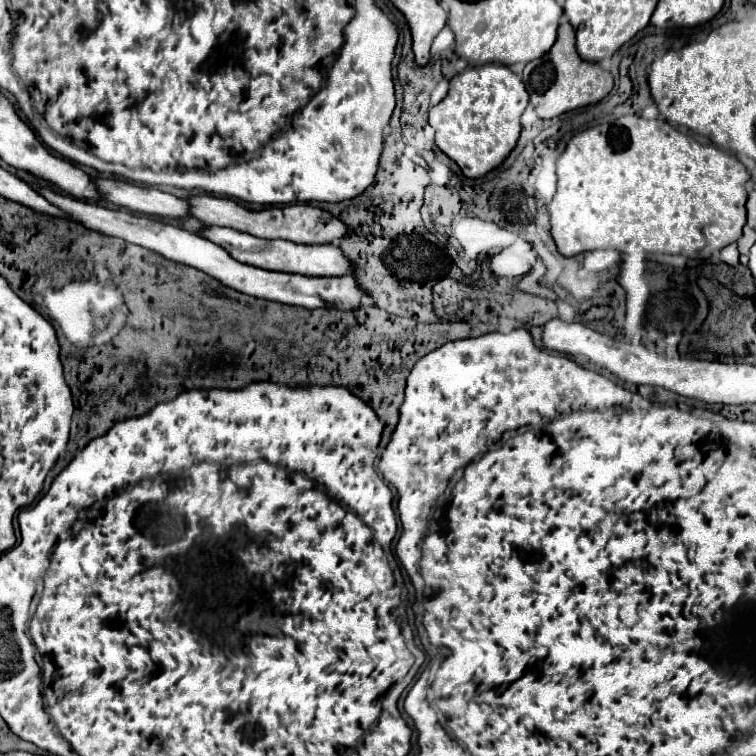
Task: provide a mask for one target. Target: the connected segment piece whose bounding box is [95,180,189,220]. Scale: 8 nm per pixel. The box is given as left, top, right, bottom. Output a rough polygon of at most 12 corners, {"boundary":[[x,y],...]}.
{"boundary":[[95,180],[105,200],[131,212],[189,216],[187,200],[157,188]]}

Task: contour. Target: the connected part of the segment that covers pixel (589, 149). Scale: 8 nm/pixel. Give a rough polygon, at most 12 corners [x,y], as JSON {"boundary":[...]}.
{"boundary":[[623,116],[557,160],[563,256],[709,258],[749,172]]}

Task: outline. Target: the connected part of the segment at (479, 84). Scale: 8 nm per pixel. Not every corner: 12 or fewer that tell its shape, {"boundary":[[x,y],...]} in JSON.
{"boundary":[[503,64],[469,66],[429,110],[467,178],[515,148],[529,104]]}

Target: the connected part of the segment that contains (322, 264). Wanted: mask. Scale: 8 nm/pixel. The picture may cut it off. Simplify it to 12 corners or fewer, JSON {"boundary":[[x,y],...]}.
{"boundary":[[209,226],[237,262],[303,276],[345,276],[341,248],[263,240]]}

